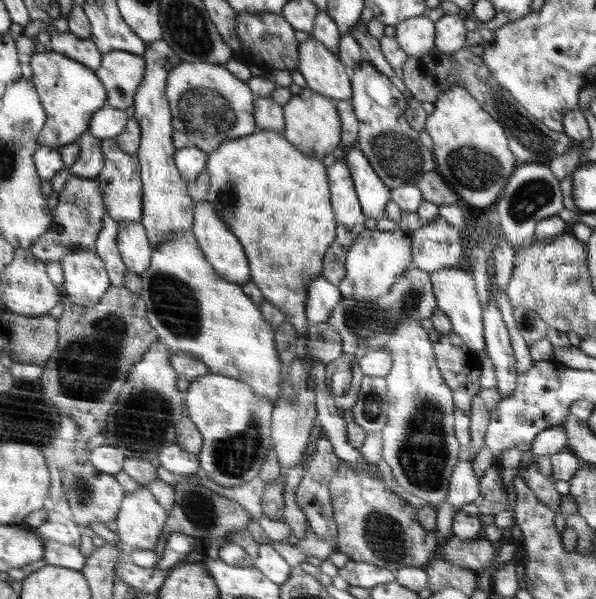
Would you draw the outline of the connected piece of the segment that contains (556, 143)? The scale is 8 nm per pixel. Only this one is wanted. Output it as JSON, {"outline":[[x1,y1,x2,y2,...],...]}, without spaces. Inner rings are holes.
{"outline":[[469,47,457,50,456,53,446,53,439,49,433,49,431,53,423,57,408,56,405,64,398,74,402,77,410,97,419,102,435,103,435,100,452,86,459,85,469,90,472,98,475,98,480,106,485,109,505,130,509,148,515,154,517,160,522,163,539,163,548,165,558,154,570,147,572,139,563,131,551,130,540,120,530,115,525,108,513,100,511,93,504,89,495,79,489,67,482,57,469,51]]}

